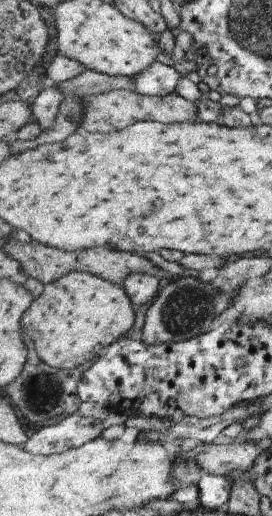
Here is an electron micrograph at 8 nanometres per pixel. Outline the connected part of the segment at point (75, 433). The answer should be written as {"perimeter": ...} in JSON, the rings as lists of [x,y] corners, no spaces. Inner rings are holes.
{"perimeter":[[[80,412],[60,420],[54,426],[42,428],[26,444],[28,452],[34,454],[60,454],[72,448],[102,437],[104,422],[93,417],[81,416]]]}

